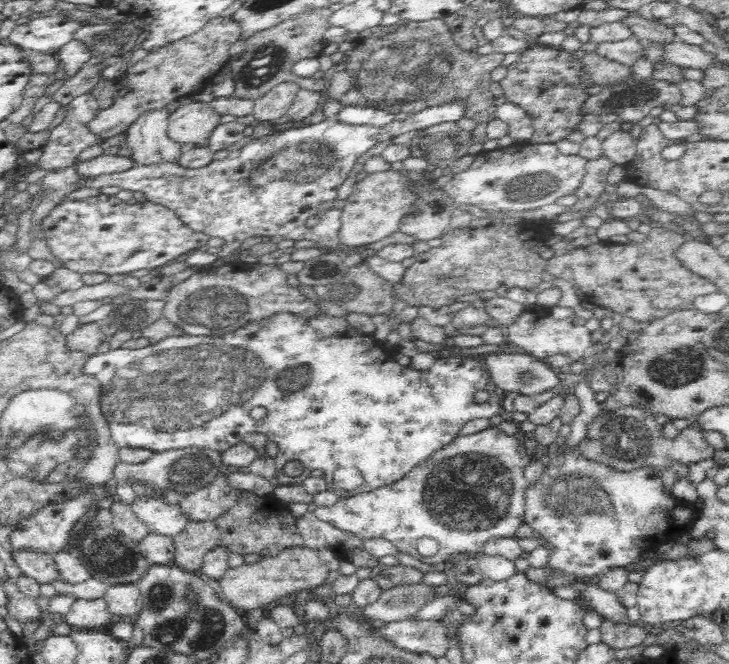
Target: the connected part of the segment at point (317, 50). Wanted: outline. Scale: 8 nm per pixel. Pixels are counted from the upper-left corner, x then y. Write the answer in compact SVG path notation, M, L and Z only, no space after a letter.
M329 7L305 10L268 30L262 30L246 38L244 52L232 57L228 62L229 76L235 82L233 96L239 99L256 100L282 82L298 80L298 76L292 73L294 64L303 58L316 58L321 54L326 45L322 37L331 26L328 24L328 18L332 13Z

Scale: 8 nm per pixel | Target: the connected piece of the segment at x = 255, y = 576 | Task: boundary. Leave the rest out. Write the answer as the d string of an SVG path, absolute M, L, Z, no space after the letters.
M304 546L283 550L273 557L262 557L260 561L251 564L230 567L218 580L218 584L222 588L224 599L243 613L252 608L262 609L273 600L294 595L294 592L300 590L311 591L324 584L329 572L329 566L320 560L317 550Z

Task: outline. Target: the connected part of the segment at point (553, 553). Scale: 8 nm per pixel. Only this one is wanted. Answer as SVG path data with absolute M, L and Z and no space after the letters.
M580 374L574 387L581 406L580 413L570 423L571 431L567 443L540 461L545 466L540 478L526 488L525 516L527 522L539 534L538 542L550 548L550 560L546 566L552 571L563 571L577 578L592 578L616 567L625 567L636 562L640 554L654 550L663 542L685 540L692 525L698 520L696 509L689 502L682 502L672 494L666 494L662 487L660 470L640 468L640 470L612 470L599 462L590 462L582 457L574 446L586 438L590 424L602 414L601 404L596 400L592 387L588 385L585 374Z

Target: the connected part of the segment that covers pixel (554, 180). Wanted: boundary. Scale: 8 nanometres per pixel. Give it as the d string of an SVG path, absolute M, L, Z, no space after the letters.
M526 142L476 154L470 168L454 175L442 191L459 206L472 205L491 214L528 212L568 194L574 197L586 172L584 158L564 156L555 143Z

